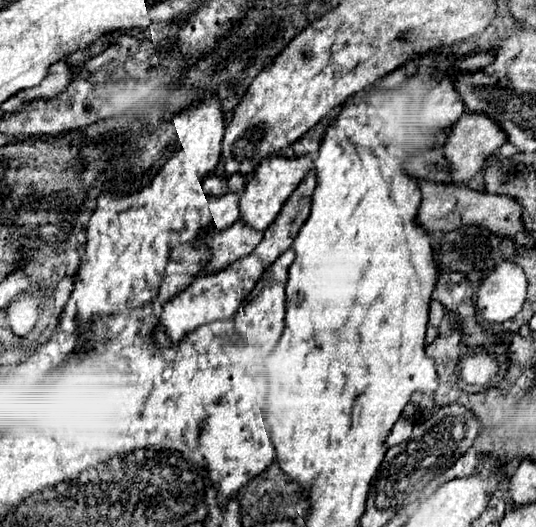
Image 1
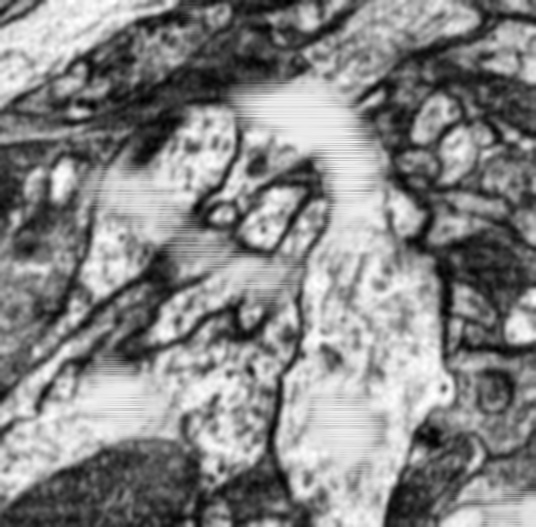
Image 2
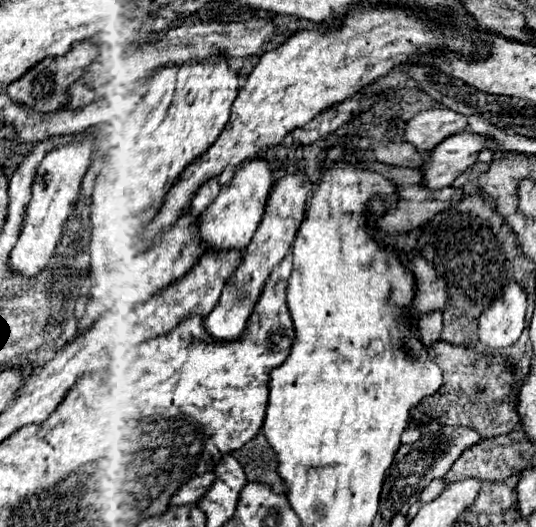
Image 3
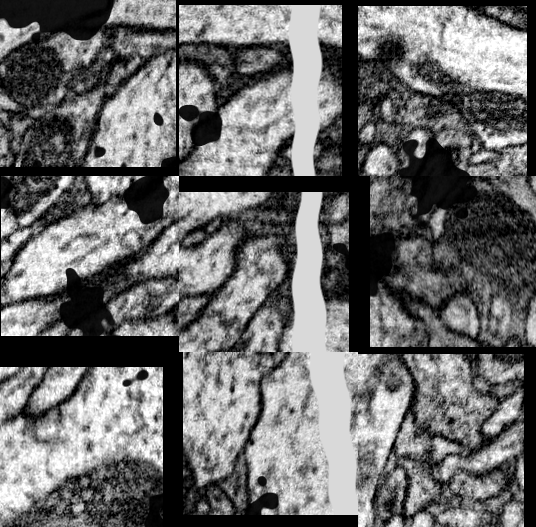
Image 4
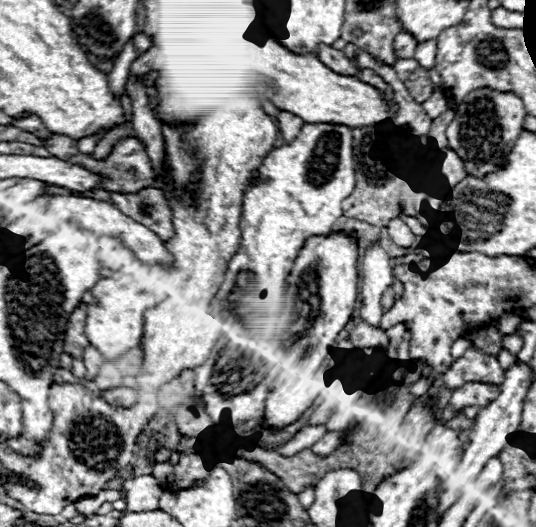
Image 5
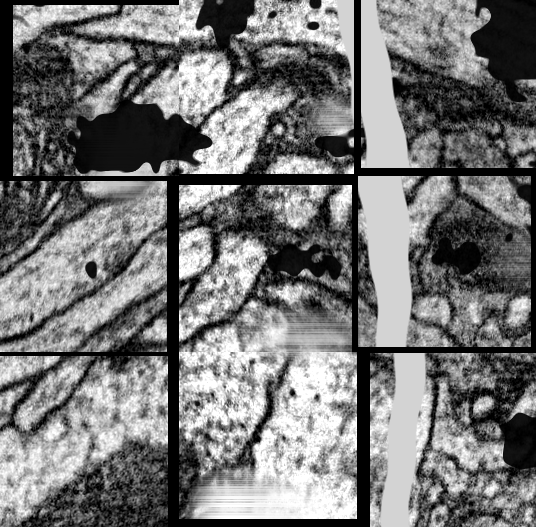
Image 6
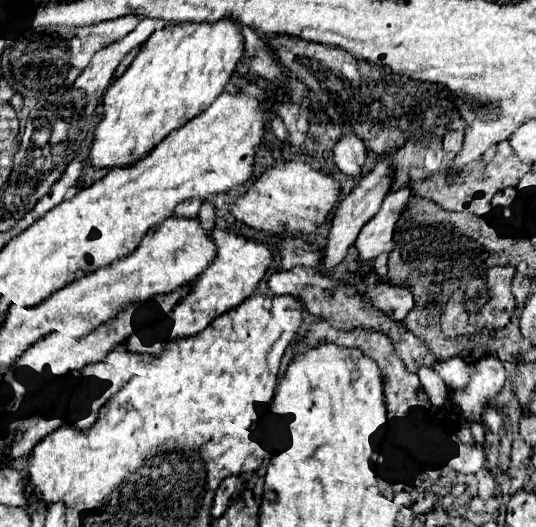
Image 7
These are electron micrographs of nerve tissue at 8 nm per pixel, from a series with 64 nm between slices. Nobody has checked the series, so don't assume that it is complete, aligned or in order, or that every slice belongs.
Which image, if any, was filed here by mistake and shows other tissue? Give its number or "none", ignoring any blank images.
5

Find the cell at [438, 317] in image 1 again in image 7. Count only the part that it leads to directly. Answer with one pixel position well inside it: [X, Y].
[397, 302]

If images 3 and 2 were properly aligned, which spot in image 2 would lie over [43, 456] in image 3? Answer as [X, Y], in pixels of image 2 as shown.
[47, 451]

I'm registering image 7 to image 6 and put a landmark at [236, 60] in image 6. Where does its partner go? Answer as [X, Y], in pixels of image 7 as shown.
[240, 43]

